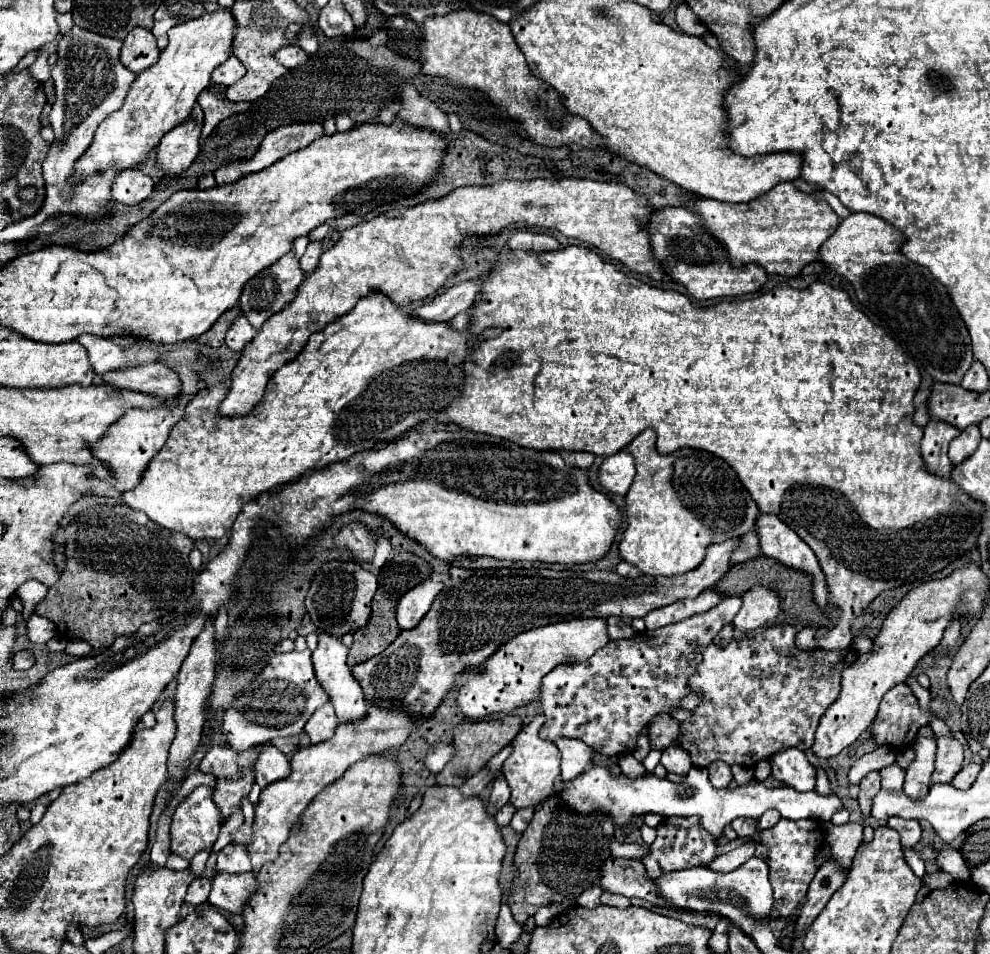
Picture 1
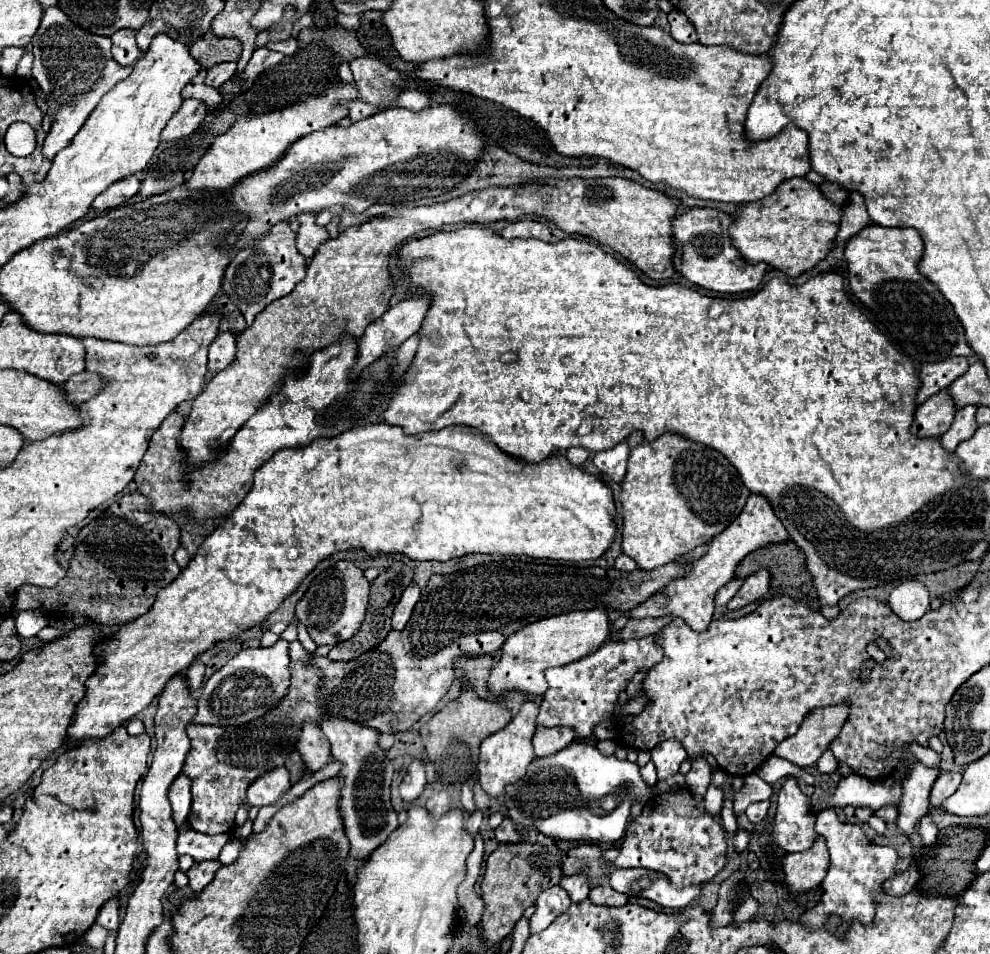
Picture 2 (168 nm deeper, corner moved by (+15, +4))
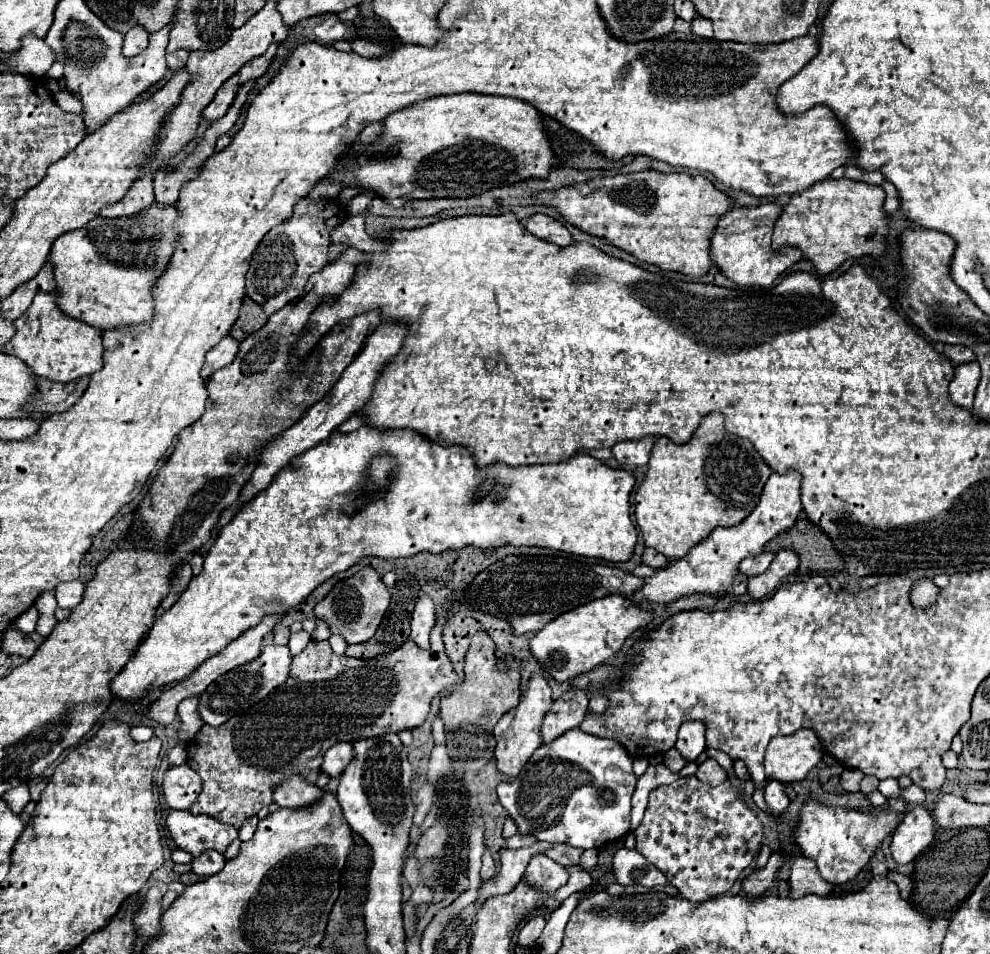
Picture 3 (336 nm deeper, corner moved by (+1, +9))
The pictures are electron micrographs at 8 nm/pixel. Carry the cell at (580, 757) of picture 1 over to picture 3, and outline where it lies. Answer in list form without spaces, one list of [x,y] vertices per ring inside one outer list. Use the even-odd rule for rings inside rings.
[[[568,690],[562,698],[552,702],[550,712],[542,724],[542,740],[544,744],[554,742],[554,738],[562,736],[572,728],[580,728],[588,714],[588,696],[580,690]]]

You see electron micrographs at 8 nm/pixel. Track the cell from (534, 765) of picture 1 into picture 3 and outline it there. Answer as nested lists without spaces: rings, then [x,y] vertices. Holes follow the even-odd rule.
[[[536,670],[530,678],[528,690],[522,694],[520,704],[510,710],[508,714],[504,714],[498,722],[498,726],[494,726],[494,738],[496,738],[496,766],[498,772],[502,772],[508,778],[514,778],[520,774],[522,766],[530,760],[530,756],[534,754],[536,748],[542,746],[542,718],[546,716],[546,710],[550,710],[550,702],[552,702],[552,690],[548,686],[548,682],[544,680],[542,672]]]

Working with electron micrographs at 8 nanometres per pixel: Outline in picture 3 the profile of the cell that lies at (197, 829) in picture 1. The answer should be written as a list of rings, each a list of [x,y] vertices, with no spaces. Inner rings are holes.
[[[188,762],[172,766],[162,782],[164,798],[168,806],[176,810],[188,810],[196,802],[200,790],[202,790],[202,780]]]

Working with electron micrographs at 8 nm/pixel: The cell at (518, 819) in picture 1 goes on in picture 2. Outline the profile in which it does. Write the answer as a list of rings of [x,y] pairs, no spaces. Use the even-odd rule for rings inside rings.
[[[504,819],[504,823],[496,829],[496,839],[498,839],[498,843],[518,843],[520,839],[518,839],[520,835],[516,833],[516,827],[512,827],[510,823],[508,823],[508,819]]]

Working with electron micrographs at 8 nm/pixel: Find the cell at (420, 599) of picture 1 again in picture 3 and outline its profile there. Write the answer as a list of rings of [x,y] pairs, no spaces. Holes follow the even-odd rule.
[[[424,594],[418,602],[416,602],[416,608],[412,612],[412,634],[410,638],[420,646],[420,648],[428,648],[428,634],[434,626],[434,614],[436,614],[436,608],[434,608],[434,602],[428,594]]]

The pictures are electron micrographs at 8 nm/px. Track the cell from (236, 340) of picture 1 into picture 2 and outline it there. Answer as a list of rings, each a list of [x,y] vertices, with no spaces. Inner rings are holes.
[[[228,333],[216,335],[208,347],[208,371],[220,371],[234,361],[236,355],[236,337]]]

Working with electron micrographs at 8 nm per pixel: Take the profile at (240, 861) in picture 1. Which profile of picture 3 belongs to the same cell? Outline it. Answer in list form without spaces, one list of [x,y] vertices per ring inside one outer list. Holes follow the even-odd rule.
[[[170,810],[166,826],[178,848],[192,856],[204,854],[206,850],[224,852],[232,840],[238,838],[238,830],[234,826],[222,824],[210,816],[192,816],[188,810]]]

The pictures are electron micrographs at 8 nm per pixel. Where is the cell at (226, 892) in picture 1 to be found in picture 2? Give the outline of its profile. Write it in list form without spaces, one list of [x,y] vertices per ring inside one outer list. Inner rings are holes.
[[[200,861],[200,863],[194,863],[190,869],[188,869],[188,879],[190,879],[190,887],[194,889],[194,893],[202,891],[216,875],[216,871],[220,869],[220,863],[218,861]]]

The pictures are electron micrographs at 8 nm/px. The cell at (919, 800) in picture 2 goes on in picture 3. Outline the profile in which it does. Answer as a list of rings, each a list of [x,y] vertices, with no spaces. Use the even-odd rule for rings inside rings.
[[[914,806],[898,824],[890,852],[898,864],[912,862],[934,838],[934,820],[924,806]]]

